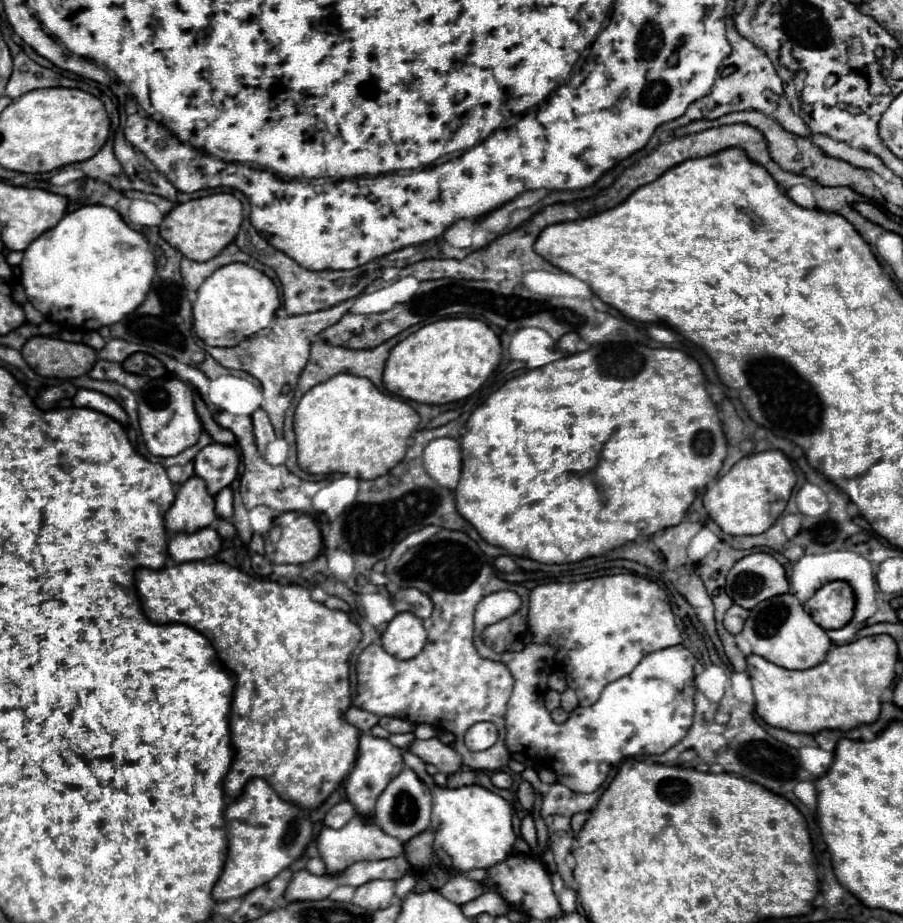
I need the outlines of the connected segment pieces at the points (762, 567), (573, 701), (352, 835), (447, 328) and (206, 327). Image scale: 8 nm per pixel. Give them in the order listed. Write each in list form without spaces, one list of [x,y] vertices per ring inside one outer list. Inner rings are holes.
[[[757,552],[741,558],[729,570],[725,592],[735,604],[751,610],[763,600],[789,592],[789,582],[785,568],[771,554]]]
[[[565,690],[563,694],[561,694],[561,708],[565,710],[565,712],[573,712],[575,708],[577,708],[577,696],[575,696],[575,692],[573,690]]]
[[[355,816],[351,818],[343,828],[333,830],[333,828],[323,828],[317,836],[317,848],[319,854],[327,866],[327,874],[335,874],[345,870],[349,864],[353,862],[361,862],[361,860],[387,860],[387,858],[395,858],[401,856],[403,844],[391,836],[387,836],[377,824],[375,820],[363,820],[363,816]]]
[[[475,318],[437,320],[409,334],[391,350],[383,384],[391,394],[403,396],[405,400],[441,406],[477,392],[499,366],[499,360],[501,342],[485,322]]]
[[[227,264],[215,270],[197,290],[197,300],[193,304],[193,330],[207,346],[237,346],[241,340],[253,336],[255,332],[269,326],[279,308],[279,292],[271,278],[247,264]]]

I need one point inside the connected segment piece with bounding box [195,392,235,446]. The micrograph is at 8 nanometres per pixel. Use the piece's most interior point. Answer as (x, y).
(219, 434)

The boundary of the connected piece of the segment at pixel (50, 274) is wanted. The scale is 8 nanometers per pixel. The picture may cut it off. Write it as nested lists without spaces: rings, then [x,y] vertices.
[[[93,204],[81,206],[61,218],[61,222],[41,234],[23,252],[21,262],[21,282],[29,302],[49,320],[63,322],[69,326],[85,326],[97,330],[101,326],[111,326],[131,314],[147,296],[151,280],[155,276],[155,258],[151,254],[149,242],[135,230],[131,230],[119,212],[109,206]]]

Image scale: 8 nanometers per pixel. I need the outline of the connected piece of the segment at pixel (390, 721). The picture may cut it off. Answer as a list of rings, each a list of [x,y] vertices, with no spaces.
[[[383,716],[379,720],[379,724],[385,730],[389,730],[391,734],[405,734],[405,732],[413,732],[415,730],[415,726],[411,722],[407,722],[407,720],[403,720],[403,718],[387,718],[387,716]]]

